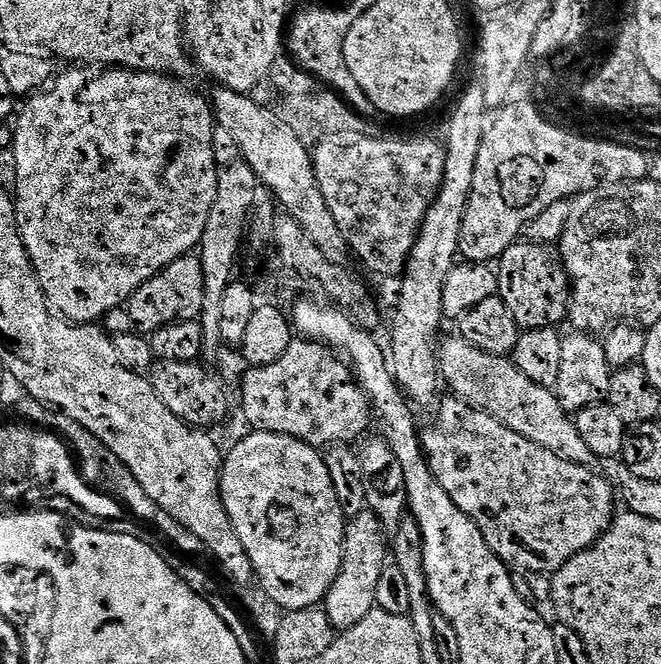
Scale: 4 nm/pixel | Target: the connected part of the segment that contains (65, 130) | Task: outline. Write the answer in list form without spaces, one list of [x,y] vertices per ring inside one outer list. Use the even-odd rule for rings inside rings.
[[[104,70],[101,76],[96,76],[93,80],[88,80],[85,84],[80,84],[80,80],[76,76],[57,75],[43,90],[27,97],[24,109],[19,109],[18,115],[15,117],[16,124],[12,128],[12,147],[10,155],[12,155],[12,164],[16,167],[16,192],[14,188],[14,207],[16,209],[16,227],[20,231],[20,240],[24,243],[24,249],[28,255],[28,259],[32,262],[32,270],[36,274],[36,282],[40,285],[41,292],[49,301],[60,300],[60,316],[61,321],[71,322],[76,326],[89,326],[95,320],[103,318],[107,312],[112,312],[116,307],[123,305],[134,295],[139,288],[142,287],[150,278],[158,275],[163,268],[170,266],[175,260],[180,260],[183,256],[189,255],[199,245],[200,239],[203,236],[203,231],[206,228],[206,222],[209,221],[210,208],[214,203],[215,191],[218,190],[218,182],[220,172],[215,164],[214,140],[214,108],[208,100],[204,101],[202,97],[195,96],[192,92],[175,92],[170,85],[167,84],[167,79],[160,78],[145,78],[140,74],[133,74],[128,70]]]

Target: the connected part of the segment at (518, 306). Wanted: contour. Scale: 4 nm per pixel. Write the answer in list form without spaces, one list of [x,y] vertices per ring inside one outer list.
[[[517,242],[499,257],[498,265],[498,295],[503,300],[508,312],[516,322],[517,329],[535,330],[542,328],[542,322],[550,322],[553,326],[559,325],[559,320],[566,316],[566,309],[570,304],[570,281],[568,273],[563,271],[555,259],[552,260],[536,244]]]

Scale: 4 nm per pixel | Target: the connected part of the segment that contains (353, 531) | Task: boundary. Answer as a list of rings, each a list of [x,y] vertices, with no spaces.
[[[360,510],[356,517],[347,521],[344,530],[344,557],[340,573],[330,586],[327,596],[322,601],[322,607],[332,623],[333,629],[343,630],[358,626],[362,618],[366,618],[377,607],[375,594],[377,593],[378,578],[386,565],[385,529],[376,515],[367,510]]]

